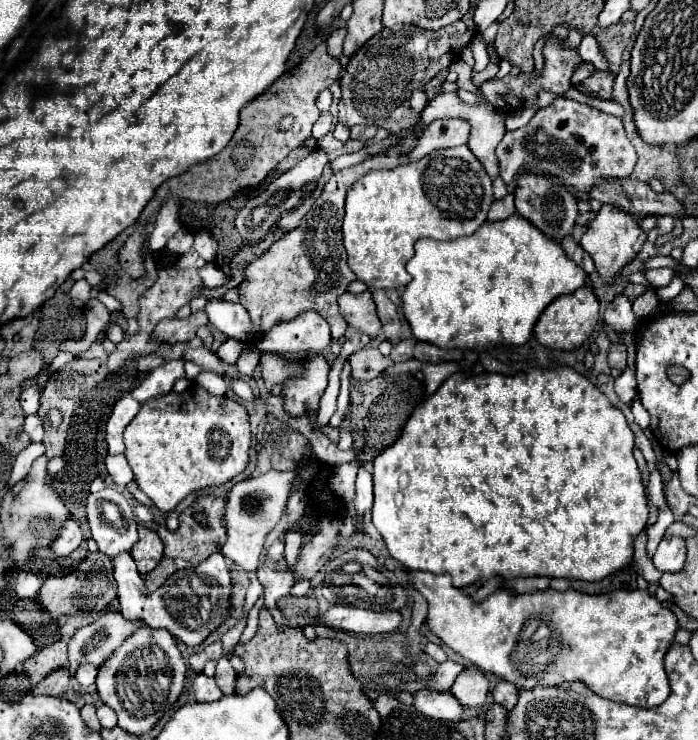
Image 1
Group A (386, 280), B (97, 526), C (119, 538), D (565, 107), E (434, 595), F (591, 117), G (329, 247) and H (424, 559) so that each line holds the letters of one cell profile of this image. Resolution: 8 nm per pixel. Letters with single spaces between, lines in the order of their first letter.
A
B C
D F
E
G
H

